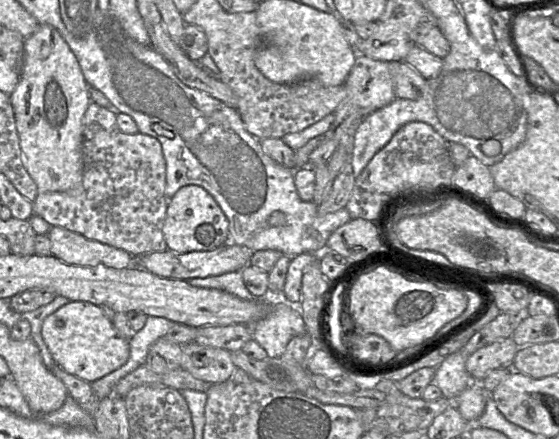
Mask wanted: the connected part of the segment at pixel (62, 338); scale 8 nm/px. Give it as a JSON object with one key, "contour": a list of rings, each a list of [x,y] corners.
{"contour":[[[70,301],[62,306],[44,319],[41,334],[55,364],[88,383],[117,370],[129,357],[129,341],[114,328],[100,306],[89,302]]]}

